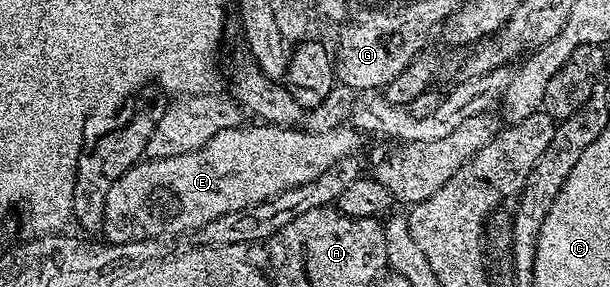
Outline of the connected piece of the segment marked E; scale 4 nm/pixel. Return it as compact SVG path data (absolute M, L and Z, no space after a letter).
M268 123L242 124L236 129L219 131L205 146L187 154L170 158L142 159L116 181L107 191L105 221L100 232L111 245L122 245L132 241L155 241L180 238L187 233L202 229L211 219L219 219L231 211L246 209L264 201L275 199L283 191L291 191L311 179L319 179L337 161L352 158L361 145L362 134L352 127L342 127L327 134L315 134L297 127L270 125Z

